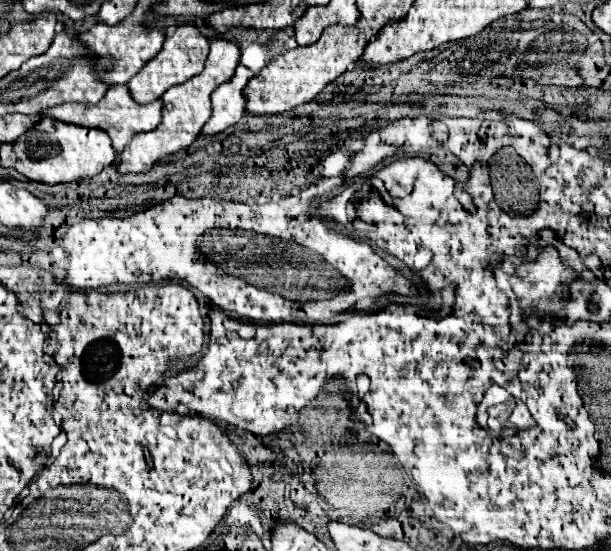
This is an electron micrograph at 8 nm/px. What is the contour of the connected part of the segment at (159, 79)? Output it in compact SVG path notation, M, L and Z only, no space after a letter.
M186 24L186 26L178 26L174 28L174 32L166 34L164 46L158 52L156 58L152 58L142 70L140 74L136 74L130 82L128 82L128 90L130 96L140 102L140 104L150 104L154 100L158 100L170 86L182 84L186 80L190 80L192 76L200 74L204 70L204 62L208 58L208 40L198 32L196 26Z

